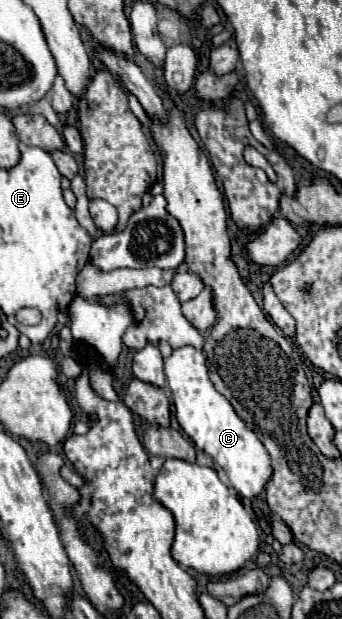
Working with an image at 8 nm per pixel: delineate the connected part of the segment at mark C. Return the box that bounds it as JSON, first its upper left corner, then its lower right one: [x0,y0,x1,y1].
[165,345,273,499]

